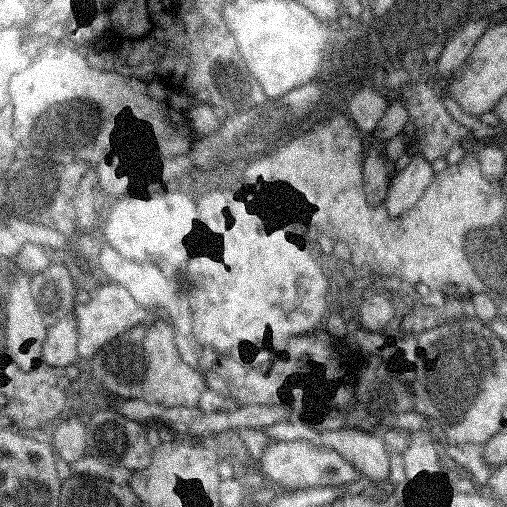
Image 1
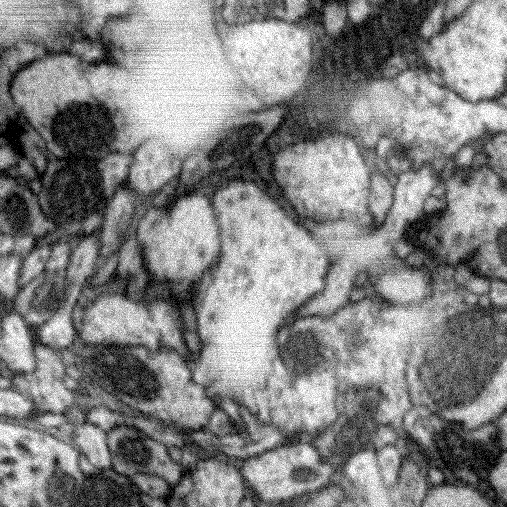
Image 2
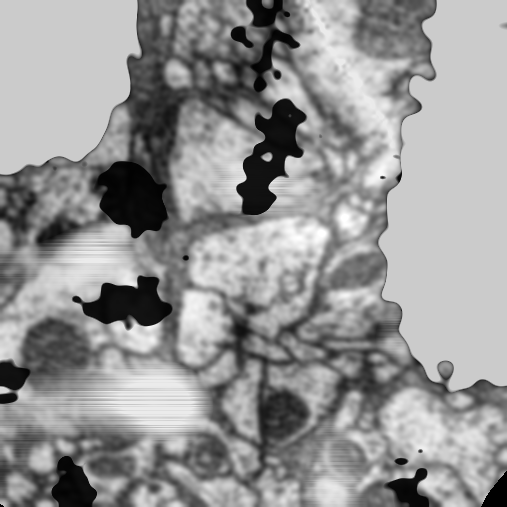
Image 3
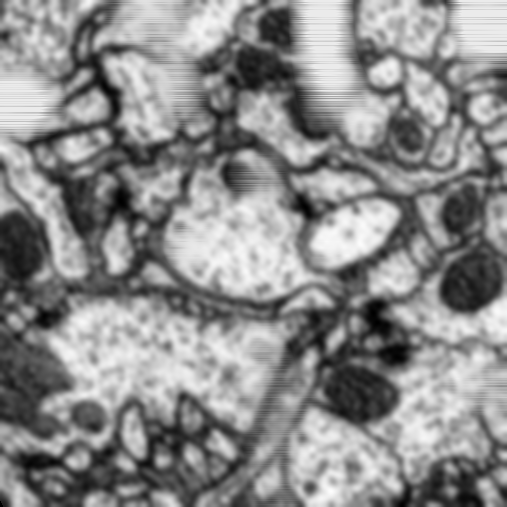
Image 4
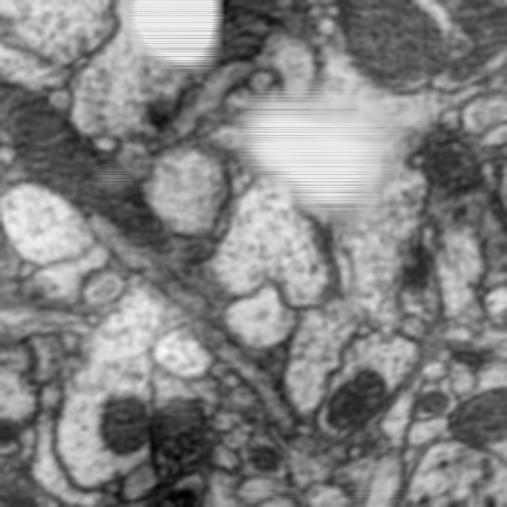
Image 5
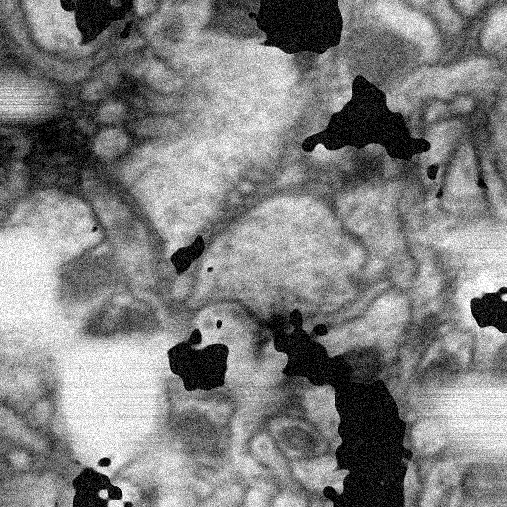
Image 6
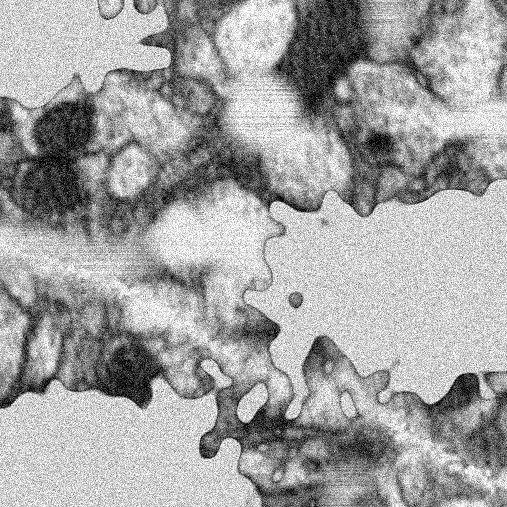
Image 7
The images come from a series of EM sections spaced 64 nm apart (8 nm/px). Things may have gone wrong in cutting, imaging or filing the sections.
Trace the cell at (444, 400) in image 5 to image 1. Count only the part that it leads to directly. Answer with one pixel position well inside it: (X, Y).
(116, 440)

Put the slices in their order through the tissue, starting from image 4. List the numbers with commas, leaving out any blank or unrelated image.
4, 6, 1, 3, 2, 7, 5

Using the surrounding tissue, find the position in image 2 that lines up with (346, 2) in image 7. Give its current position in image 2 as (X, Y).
(359, 29)

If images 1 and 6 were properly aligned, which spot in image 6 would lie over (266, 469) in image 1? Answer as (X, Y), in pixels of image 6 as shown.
(472, 227)

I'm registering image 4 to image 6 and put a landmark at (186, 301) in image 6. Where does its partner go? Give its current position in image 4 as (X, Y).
(326, 286)

